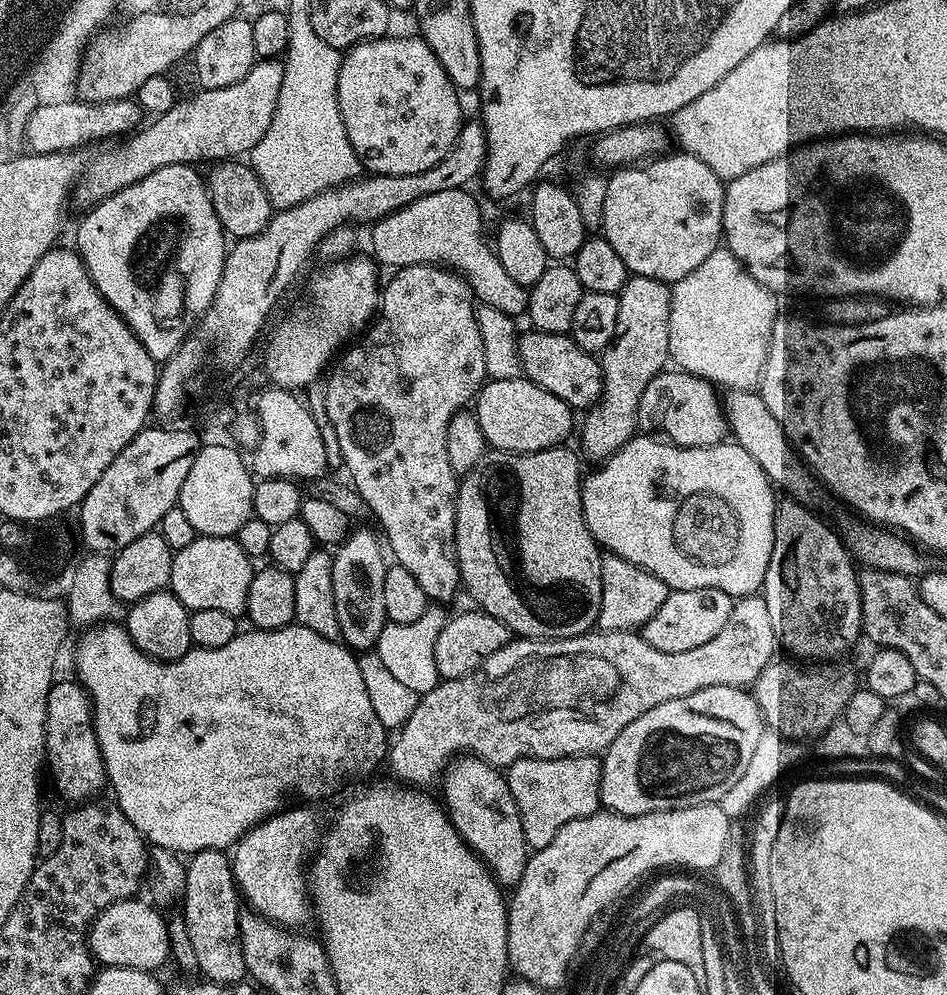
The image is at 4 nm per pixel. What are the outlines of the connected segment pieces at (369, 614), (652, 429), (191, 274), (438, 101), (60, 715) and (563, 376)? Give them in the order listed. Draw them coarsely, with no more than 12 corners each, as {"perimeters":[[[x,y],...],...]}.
{"perimeters":[[[320,498],[299,517],[332,557],[339,637],[375,649],[388,623],[381,537]],[[679,370],[648,383],[636,423],[680,448],[729,435],[721,393]],[[162,166],[83,213],[74,248],[157,362],[212,305],[226,233]],[[416,34],[340,61],[338,110],[361,165],[422,174],[466,120]],[[49,695],[46,772],[70,804],[105,791],[87,695]],[[571,335],[519,337],[527,379],[573,410],[599,402],[600,361]]]}

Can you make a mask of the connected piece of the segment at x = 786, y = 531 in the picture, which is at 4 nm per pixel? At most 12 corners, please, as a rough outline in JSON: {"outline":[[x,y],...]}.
{"outline":[[776,501],[762,595],[779,647],[832,662],[862,636],[841,533]]}

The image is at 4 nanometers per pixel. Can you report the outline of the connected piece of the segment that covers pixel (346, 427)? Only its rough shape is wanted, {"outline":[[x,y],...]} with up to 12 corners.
{"outline":[[395,269],[322,389],[343,471],[429,601],[461,582],[450,418],[472,288]]}

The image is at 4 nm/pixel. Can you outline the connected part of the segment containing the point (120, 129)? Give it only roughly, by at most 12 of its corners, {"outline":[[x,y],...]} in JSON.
{"outline":[[135,99],[41,103],[29,153],[84,150],[145,123]]}

